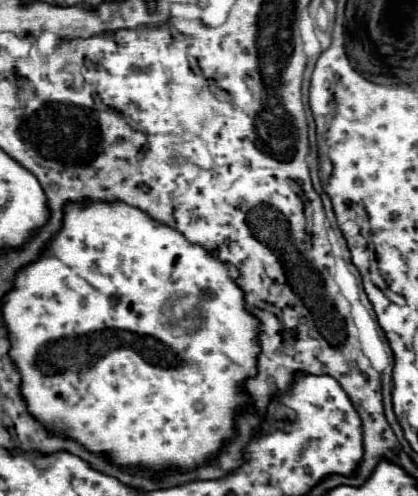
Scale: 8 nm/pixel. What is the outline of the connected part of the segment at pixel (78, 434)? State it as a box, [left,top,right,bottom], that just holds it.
[1,201,257,471]

